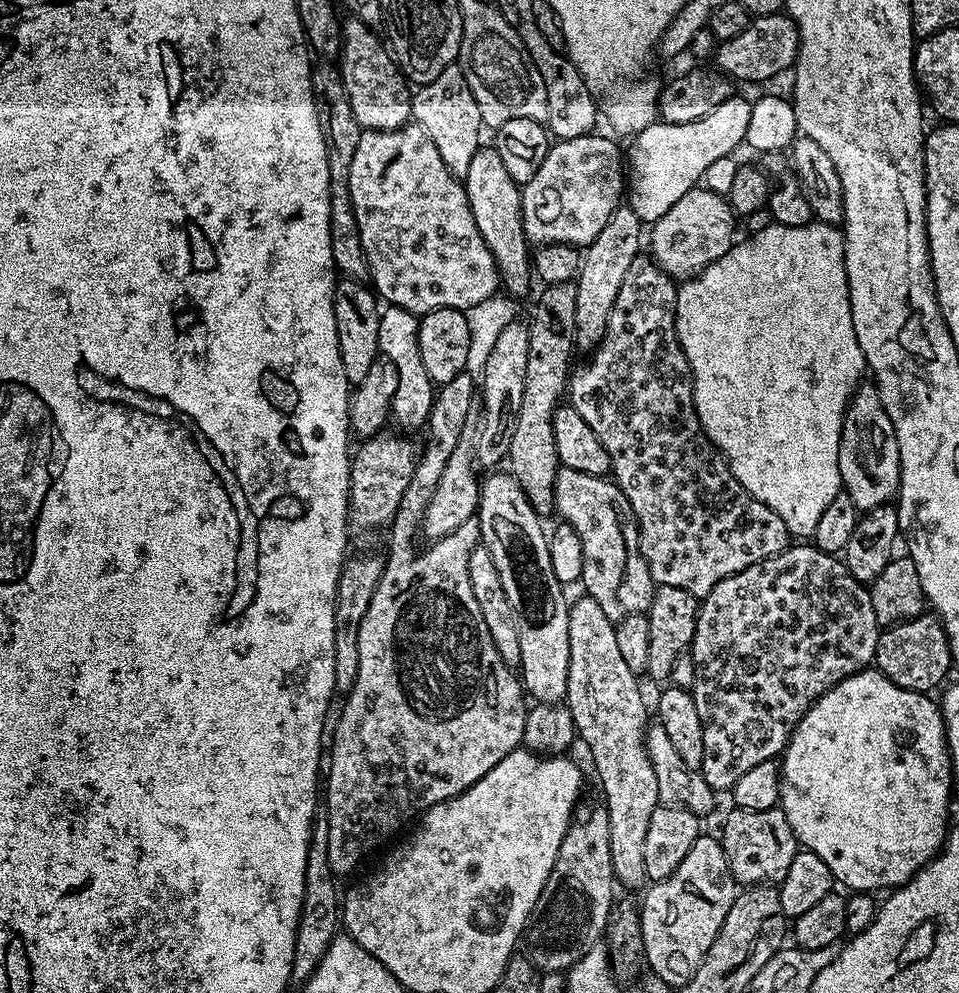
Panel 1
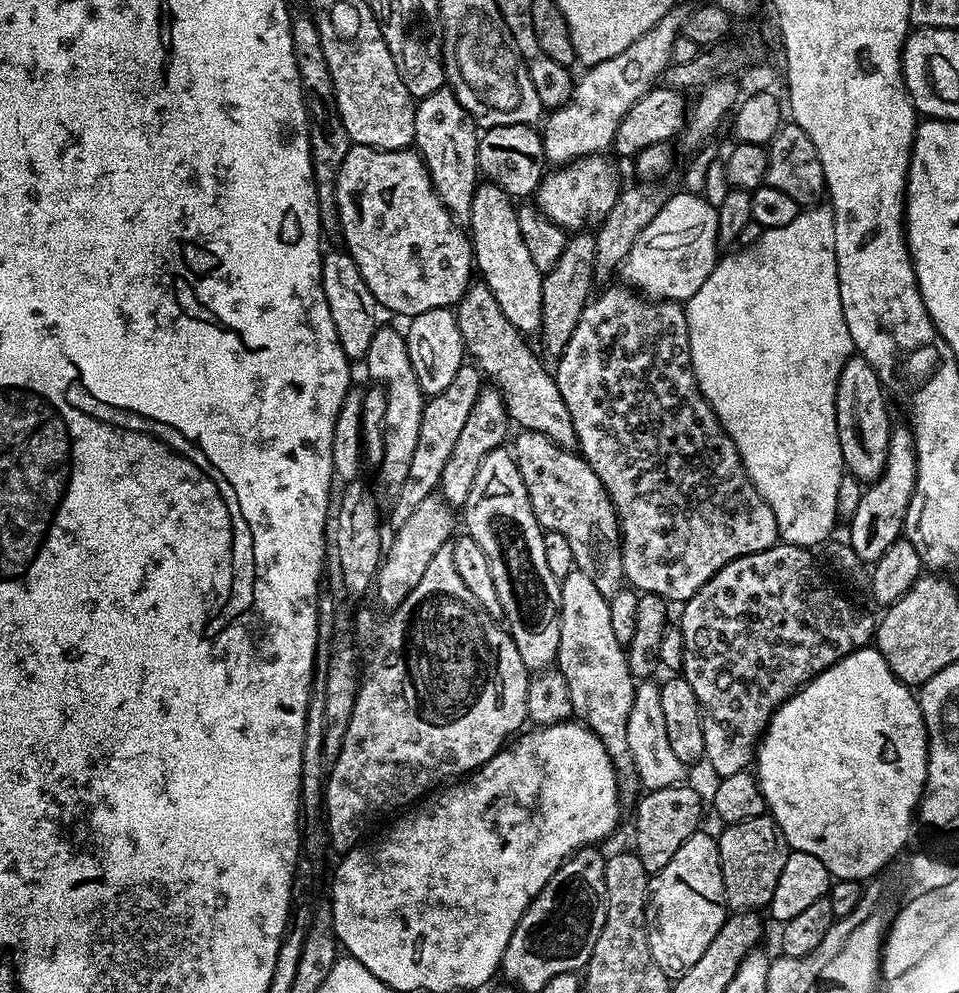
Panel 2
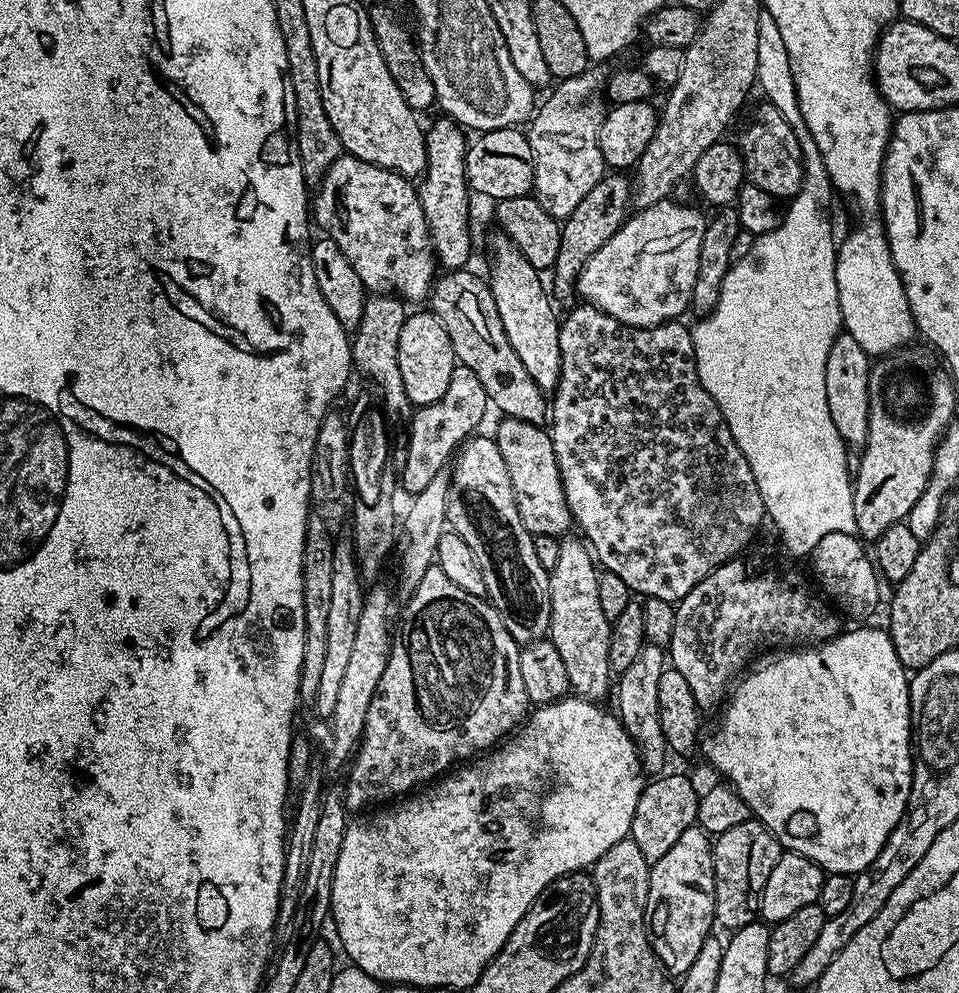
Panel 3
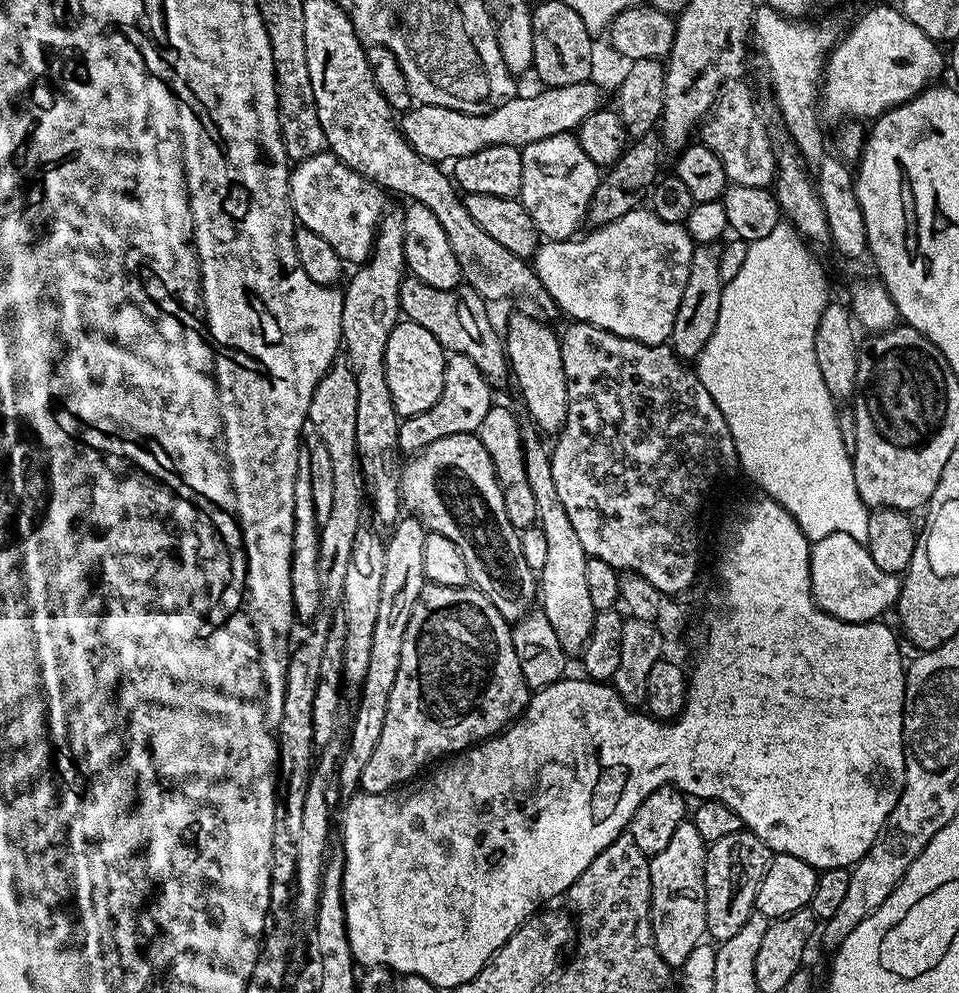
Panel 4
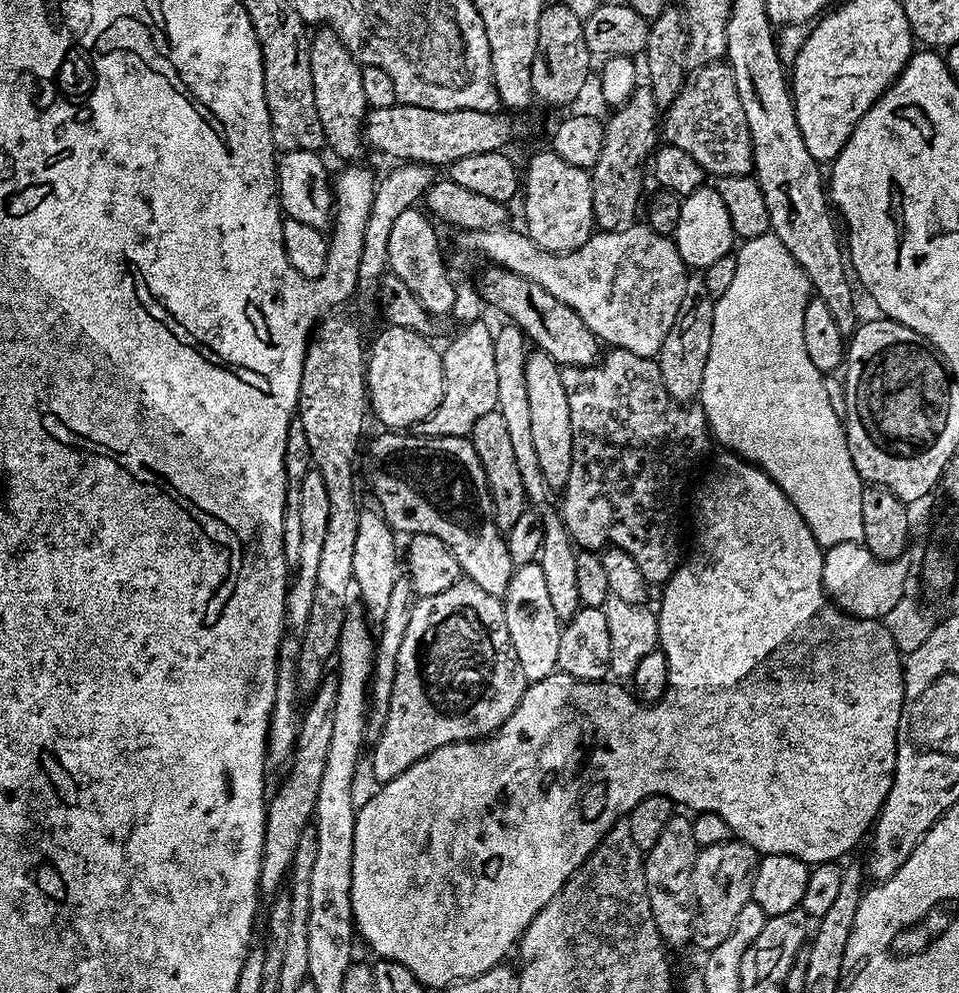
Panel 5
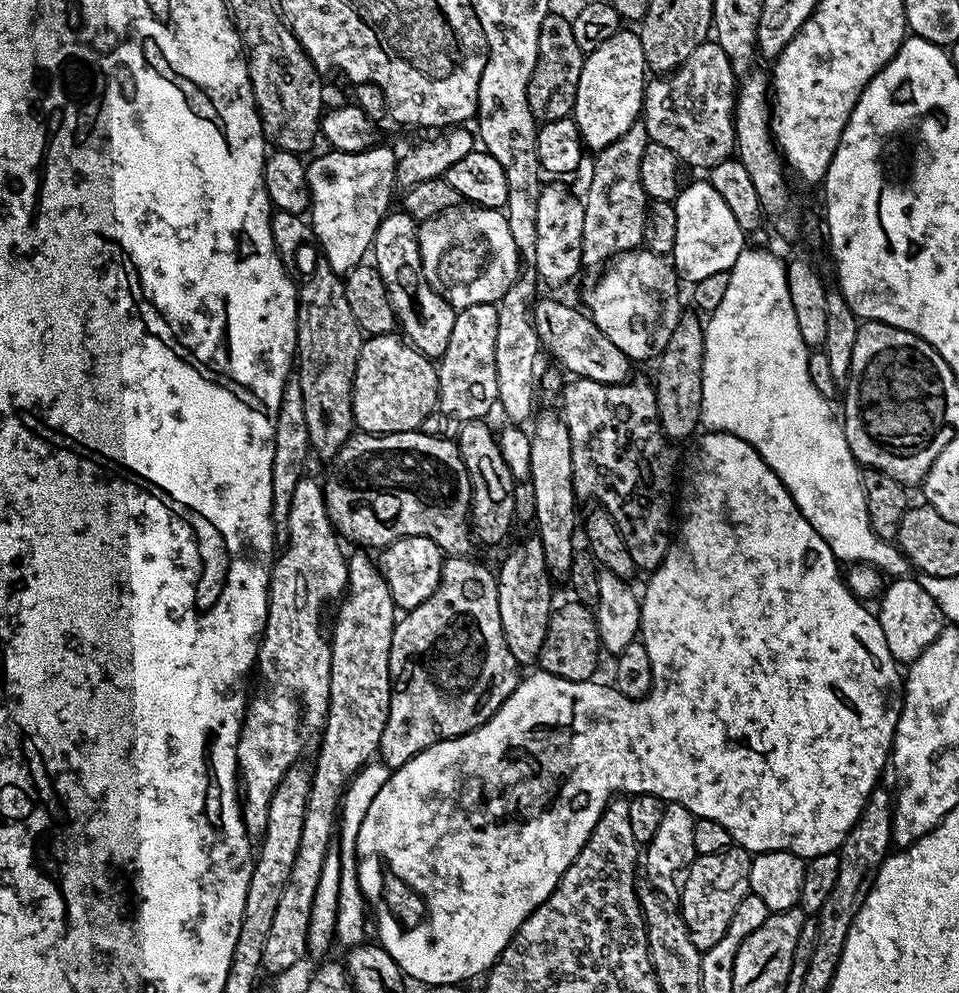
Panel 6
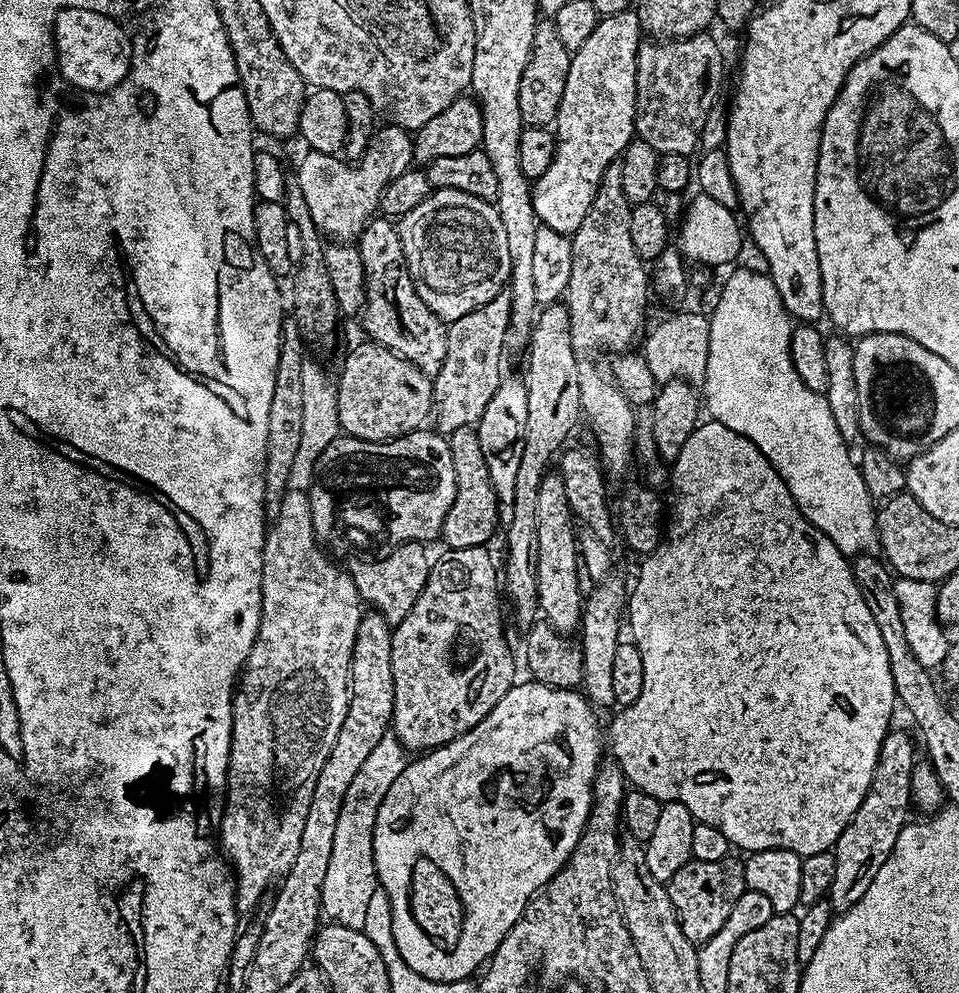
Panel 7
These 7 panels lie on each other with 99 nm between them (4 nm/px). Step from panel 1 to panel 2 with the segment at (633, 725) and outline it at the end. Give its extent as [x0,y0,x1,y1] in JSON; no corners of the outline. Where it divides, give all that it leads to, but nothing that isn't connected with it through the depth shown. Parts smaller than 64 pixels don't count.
[555,570,641,802]

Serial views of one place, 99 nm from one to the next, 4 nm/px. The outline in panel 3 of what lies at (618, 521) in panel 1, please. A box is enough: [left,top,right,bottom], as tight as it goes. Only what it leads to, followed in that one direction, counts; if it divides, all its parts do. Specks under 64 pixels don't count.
[494,416,574,538]

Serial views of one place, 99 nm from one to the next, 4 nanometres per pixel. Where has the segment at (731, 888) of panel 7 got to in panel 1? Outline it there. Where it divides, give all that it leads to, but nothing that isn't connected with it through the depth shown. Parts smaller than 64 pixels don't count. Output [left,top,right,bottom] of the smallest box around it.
[722,806,798,885]

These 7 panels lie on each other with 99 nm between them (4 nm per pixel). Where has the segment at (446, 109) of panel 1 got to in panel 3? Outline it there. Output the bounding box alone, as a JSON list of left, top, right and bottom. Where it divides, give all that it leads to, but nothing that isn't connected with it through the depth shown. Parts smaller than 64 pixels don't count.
[418,118,472,270]

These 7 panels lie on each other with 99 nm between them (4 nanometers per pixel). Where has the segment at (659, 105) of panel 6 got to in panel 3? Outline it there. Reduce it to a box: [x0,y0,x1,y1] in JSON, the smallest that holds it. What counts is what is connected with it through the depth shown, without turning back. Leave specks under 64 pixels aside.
[738,102,804,198]

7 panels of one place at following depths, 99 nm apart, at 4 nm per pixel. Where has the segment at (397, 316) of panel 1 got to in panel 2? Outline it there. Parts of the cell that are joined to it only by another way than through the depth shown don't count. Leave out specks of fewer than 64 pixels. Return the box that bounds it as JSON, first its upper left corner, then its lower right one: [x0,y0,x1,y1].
[363,327,425,494]

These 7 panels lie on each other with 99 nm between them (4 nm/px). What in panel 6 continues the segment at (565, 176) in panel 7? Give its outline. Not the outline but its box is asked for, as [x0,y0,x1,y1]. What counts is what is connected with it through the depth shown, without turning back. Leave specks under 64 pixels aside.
[571,31,646,150]

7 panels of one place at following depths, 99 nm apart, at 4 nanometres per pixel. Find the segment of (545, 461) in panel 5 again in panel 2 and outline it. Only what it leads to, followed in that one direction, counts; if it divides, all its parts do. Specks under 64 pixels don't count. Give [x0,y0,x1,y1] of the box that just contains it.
[466,182,542,334]

